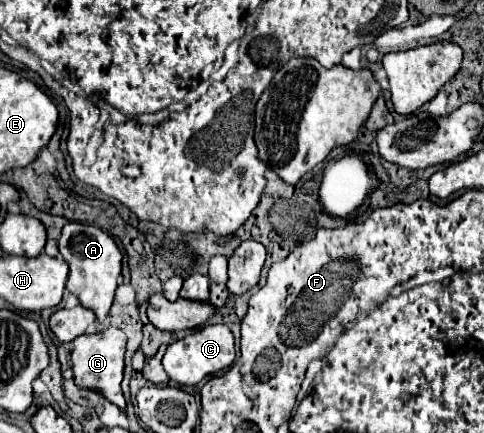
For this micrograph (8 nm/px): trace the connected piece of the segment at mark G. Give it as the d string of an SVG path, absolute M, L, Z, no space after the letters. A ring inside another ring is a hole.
M107 328L97 334L83 334L73 340L73 374L75 384L81 388L99 390L107 400L125 410L125 398L121 392L123 382L123 356L125 356L125 334L119 328Z

